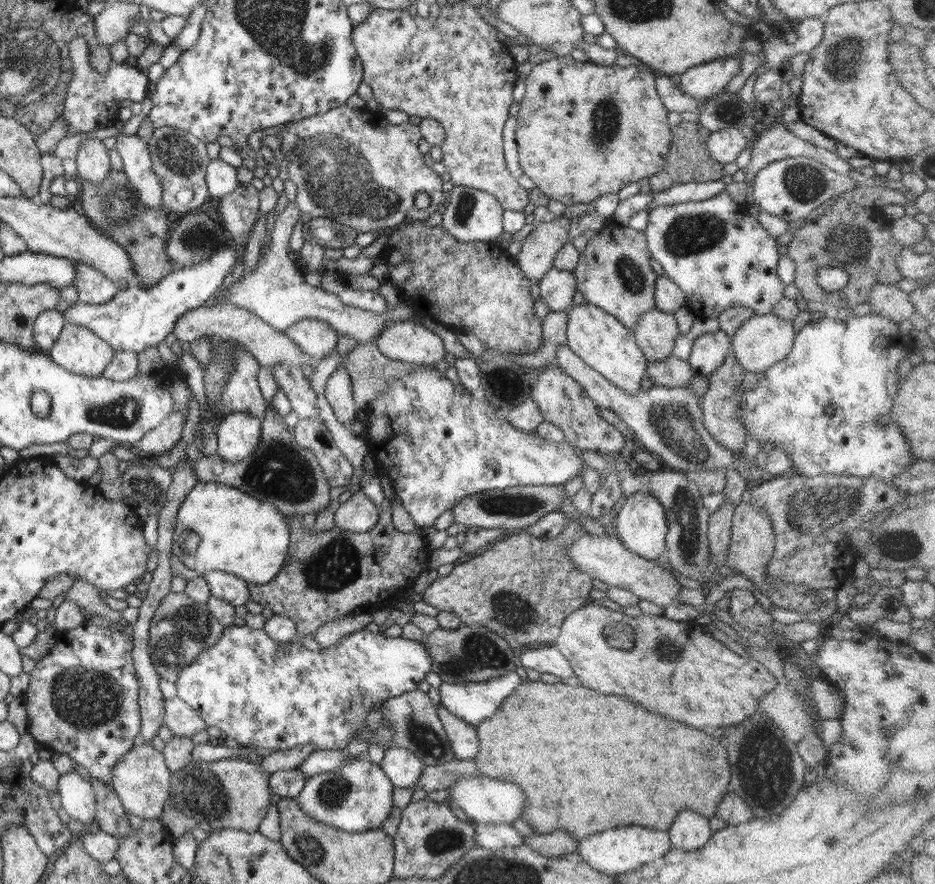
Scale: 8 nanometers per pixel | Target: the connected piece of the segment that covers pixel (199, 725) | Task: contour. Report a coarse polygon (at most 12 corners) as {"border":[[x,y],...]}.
{"border":[[178,696],[164,699],[164,725],[176,737],[208,728]]}

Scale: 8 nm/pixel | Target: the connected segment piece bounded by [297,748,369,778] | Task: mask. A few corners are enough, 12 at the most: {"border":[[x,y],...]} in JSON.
{"border":[[347,748],[312,751],[297,769],[310,778],[341,767],[348,759],[368,761],[367,751],[348,755]]}

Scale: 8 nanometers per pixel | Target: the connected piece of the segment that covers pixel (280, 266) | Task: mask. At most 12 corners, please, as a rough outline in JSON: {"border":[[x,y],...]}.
{"border":[[301,210],[277,216],[256,269],[224,299],[284,332],[305,318],[370,341],[418,319],[406,302],[375,313],[306,283],[290,253]]}

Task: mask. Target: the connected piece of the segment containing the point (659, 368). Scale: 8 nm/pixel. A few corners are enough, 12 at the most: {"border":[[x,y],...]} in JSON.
{"border":[[673,355],[648,361],[646,375],[656,386],[686,387],[695,374]]}

